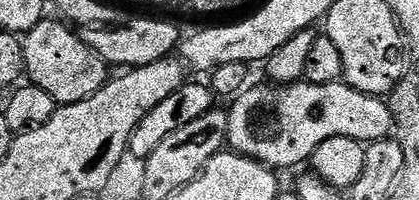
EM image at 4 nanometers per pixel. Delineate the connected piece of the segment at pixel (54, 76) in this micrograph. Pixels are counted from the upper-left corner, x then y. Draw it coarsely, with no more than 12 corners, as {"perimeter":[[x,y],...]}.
{"perimeter":[[64,21],[24,35],[25,74],[61,106],[87,100],[110,67]]}

